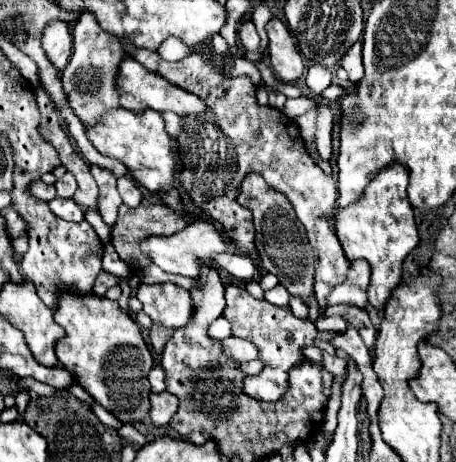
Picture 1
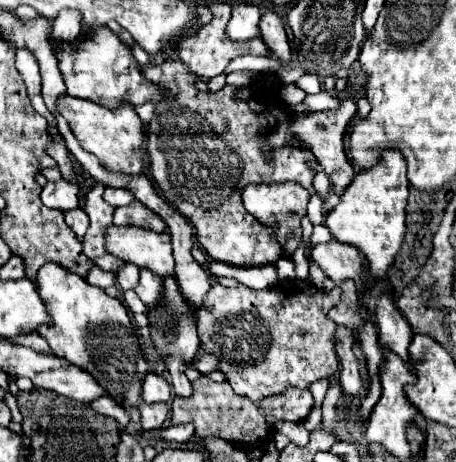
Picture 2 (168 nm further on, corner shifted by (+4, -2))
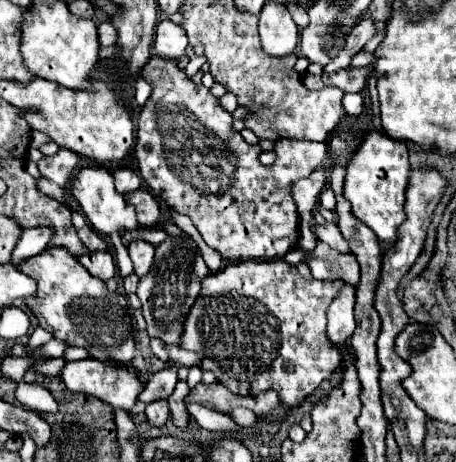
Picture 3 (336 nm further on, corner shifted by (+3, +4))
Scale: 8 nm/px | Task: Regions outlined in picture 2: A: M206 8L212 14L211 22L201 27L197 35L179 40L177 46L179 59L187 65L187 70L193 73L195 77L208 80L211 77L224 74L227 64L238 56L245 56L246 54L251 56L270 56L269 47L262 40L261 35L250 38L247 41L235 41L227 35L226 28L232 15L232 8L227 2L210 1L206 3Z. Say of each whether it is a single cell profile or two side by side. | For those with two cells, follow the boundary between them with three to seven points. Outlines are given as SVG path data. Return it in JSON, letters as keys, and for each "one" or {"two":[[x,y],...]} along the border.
{"A":"one"}

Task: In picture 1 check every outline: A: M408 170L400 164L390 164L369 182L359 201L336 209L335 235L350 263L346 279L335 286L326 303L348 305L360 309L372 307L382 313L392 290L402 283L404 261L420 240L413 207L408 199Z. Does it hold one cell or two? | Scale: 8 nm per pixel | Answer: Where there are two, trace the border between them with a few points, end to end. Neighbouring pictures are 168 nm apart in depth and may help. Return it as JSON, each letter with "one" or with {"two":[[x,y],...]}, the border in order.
{"A":{"two":[[350,263],[356,259],[364,259],[368,263],[369,281],[366,294],[369,305]]}}

